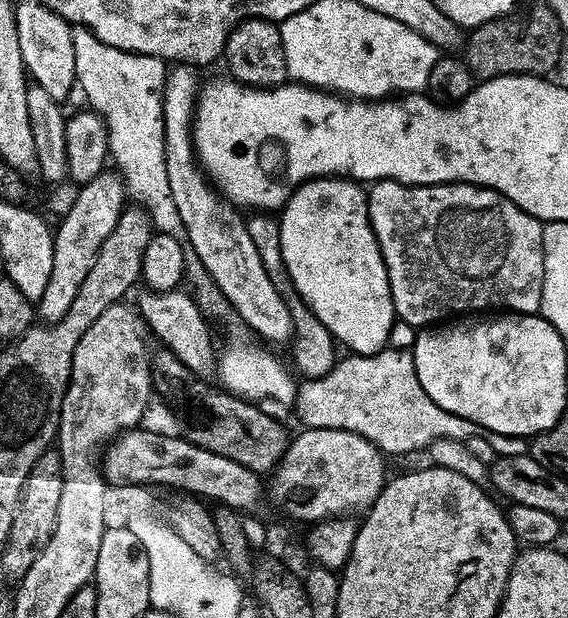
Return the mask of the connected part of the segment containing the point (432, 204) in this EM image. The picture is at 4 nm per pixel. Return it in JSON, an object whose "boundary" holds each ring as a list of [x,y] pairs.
{"boundary":[[[382,178],[371,183],[366,190],[370,224],[374,228],[374,236],[380,245],[382,260],[386,264],[386,272],[390,280],[392,303],[396,309],[397,319],[417,328],[427,328],[433,324],[443,323],[453,316],[464,316],[467,310],[484,310],[480,312],[511,312],[513,314],[535,314],[542,304],[542,276],[544,275],[544,235],[545,223],[539,218],[530,216],[518,204],[514,204],[506,196],[502,196],[491,186],[475,186],[469,182],[443,182],[437,186],[407,186],[389,178]]]}

